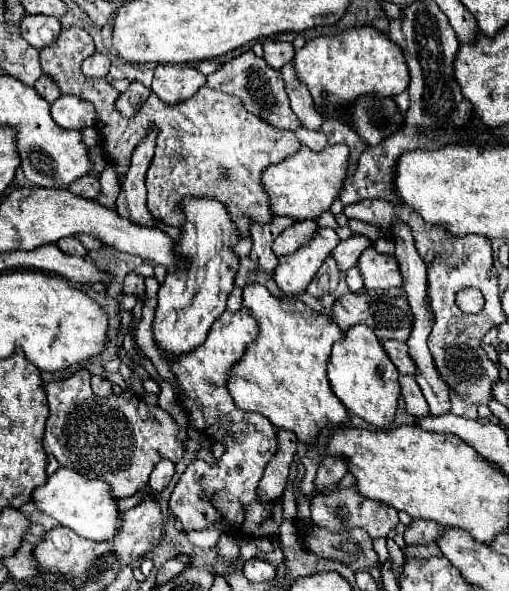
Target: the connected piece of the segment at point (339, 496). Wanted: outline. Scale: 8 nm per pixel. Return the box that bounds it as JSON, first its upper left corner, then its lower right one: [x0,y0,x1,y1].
[311,486,399,538]

